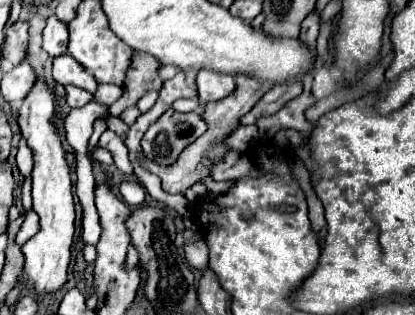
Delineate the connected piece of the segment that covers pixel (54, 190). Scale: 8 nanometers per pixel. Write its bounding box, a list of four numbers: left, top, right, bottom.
[18,71,74,295]

